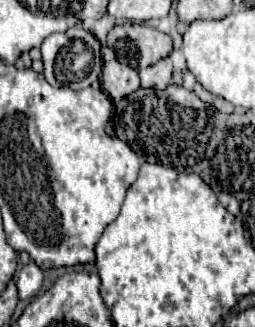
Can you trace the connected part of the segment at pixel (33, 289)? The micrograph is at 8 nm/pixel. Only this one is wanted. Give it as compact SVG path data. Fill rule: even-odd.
M36 262L22 266L18 280L16 280L16 286L18 286L20 300L32 298L38 294L38 290L42 288L42 270L36 266Z

